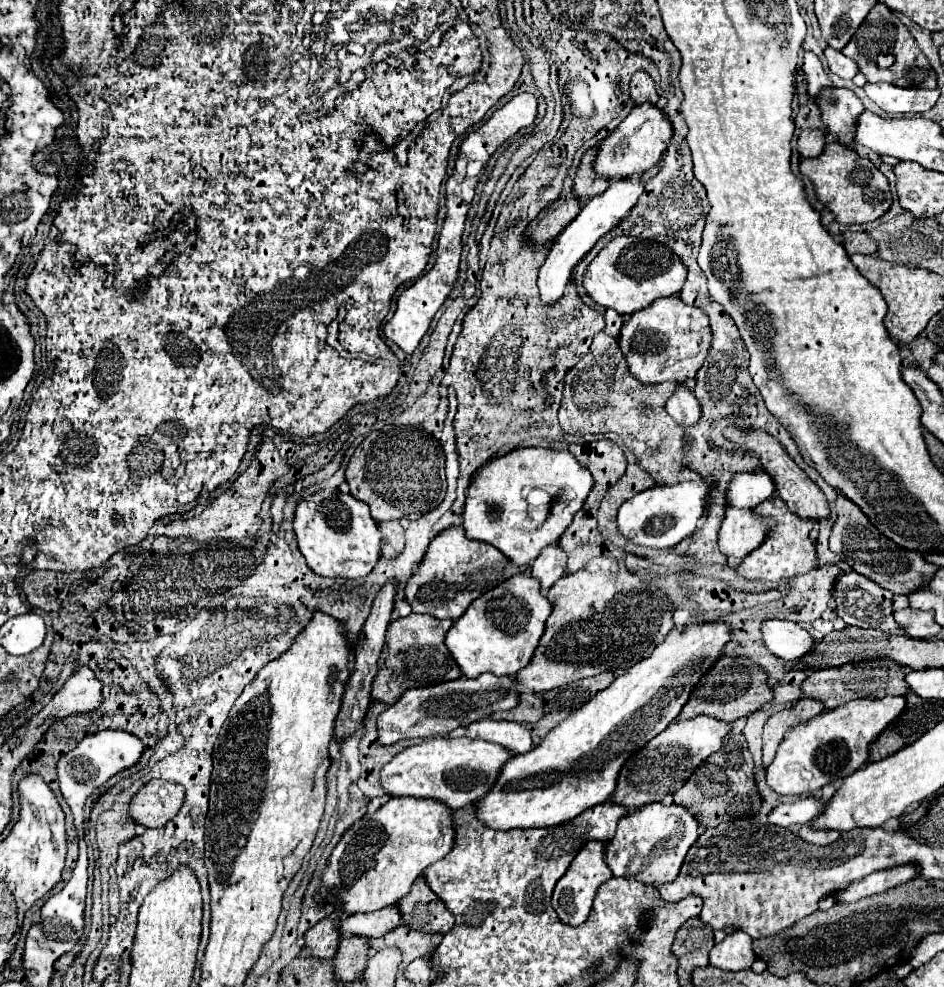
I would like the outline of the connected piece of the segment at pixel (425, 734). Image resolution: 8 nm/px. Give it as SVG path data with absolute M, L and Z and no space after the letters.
M481 674L479 678L457 678L453 682L443 682L427 688L407 690L393 706L389 706L377 720L379 742L395 744L407 738L431 738L447 736L459 726L469 726L471 722L483 720L499 710L511 710L519 704L519 684L515 676L495 676Z

